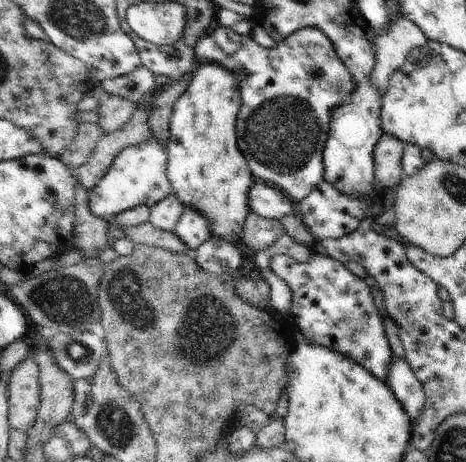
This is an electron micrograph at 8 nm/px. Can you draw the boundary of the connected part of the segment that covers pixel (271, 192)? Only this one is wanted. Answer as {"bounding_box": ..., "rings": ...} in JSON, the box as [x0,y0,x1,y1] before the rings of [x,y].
{"bounding_box":[248,179,295,220],"rings":[[[255,179],[248,193],[249,207],[261,217],[280,220],[295,211],[295,203],[279,188]]]}

